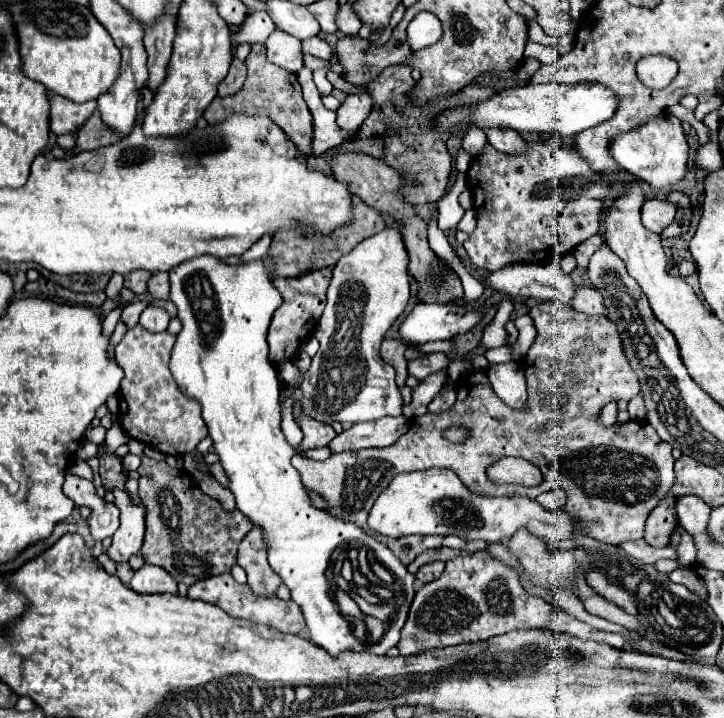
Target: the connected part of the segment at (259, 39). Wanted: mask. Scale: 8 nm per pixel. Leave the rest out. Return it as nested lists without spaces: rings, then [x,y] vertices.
[[[254,11],[246,19],[236,43],[266,43],[266,39],[270,37],[270,33],[274,29],[276,27],[274,27],[272,19],[264,11]]]

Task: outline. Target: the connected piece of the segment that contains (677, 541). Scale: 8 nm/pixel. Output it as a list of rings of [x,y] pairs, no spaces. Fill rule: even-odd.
[[[678,525],[678,527],[672,531],[672,537],[670,537],[668,547],[672,547],[672,549],[678,553],[676,561],[678,561],[680,565],[694,565],[694,563],[696,563],[696,553],[698,553],[698,549],[696,549],[696,543],[694,543],[694,537],[692,537],[682,525]]]

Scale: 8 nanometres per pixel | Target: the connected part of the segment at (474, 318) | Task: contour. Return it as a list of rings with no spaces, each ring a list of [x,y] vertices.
[[[420,303],[412,309],[412,313],[402,321],[400,325],[400,339],[406,343],[406,345],[422,345],[422,343],[428,343],[428,341],[438,341],[438,339],[452,339],[454,335],[458,333],[466,333],[470,331],[476,323],[480,321],[480,313],[478,309],[472,305],[438,305],[438,303],[432,303],[432,305],[426,305],[426,303]]]

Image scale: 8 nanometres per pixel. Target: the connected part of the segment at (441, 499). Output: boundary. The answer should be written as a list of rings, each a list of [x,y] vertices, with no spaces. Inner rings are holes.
[[[426,469],[396,475],[376,499],[368,515],[368,527],[386,537],[458,535],[462,539],[484,539],[488,543],[512,537],[520,527],[526,527],[538,539],[544,537],[550,541],[570,539],[578,533],[564,511],[548,511],[526,497],[478,497],[470,493],[450,469]]]

